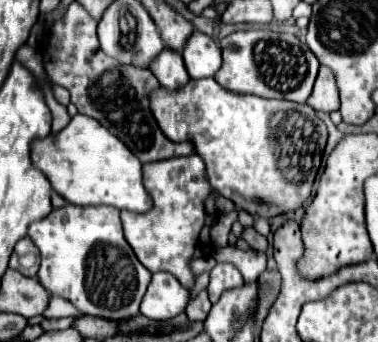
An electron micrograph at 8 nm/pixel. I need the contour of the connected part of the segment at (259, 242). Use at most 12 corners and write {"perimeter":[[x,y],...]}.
{"perimeter":[[245,229],[243,239],[255,251],[265,253],[267,239],[255,229]]}

